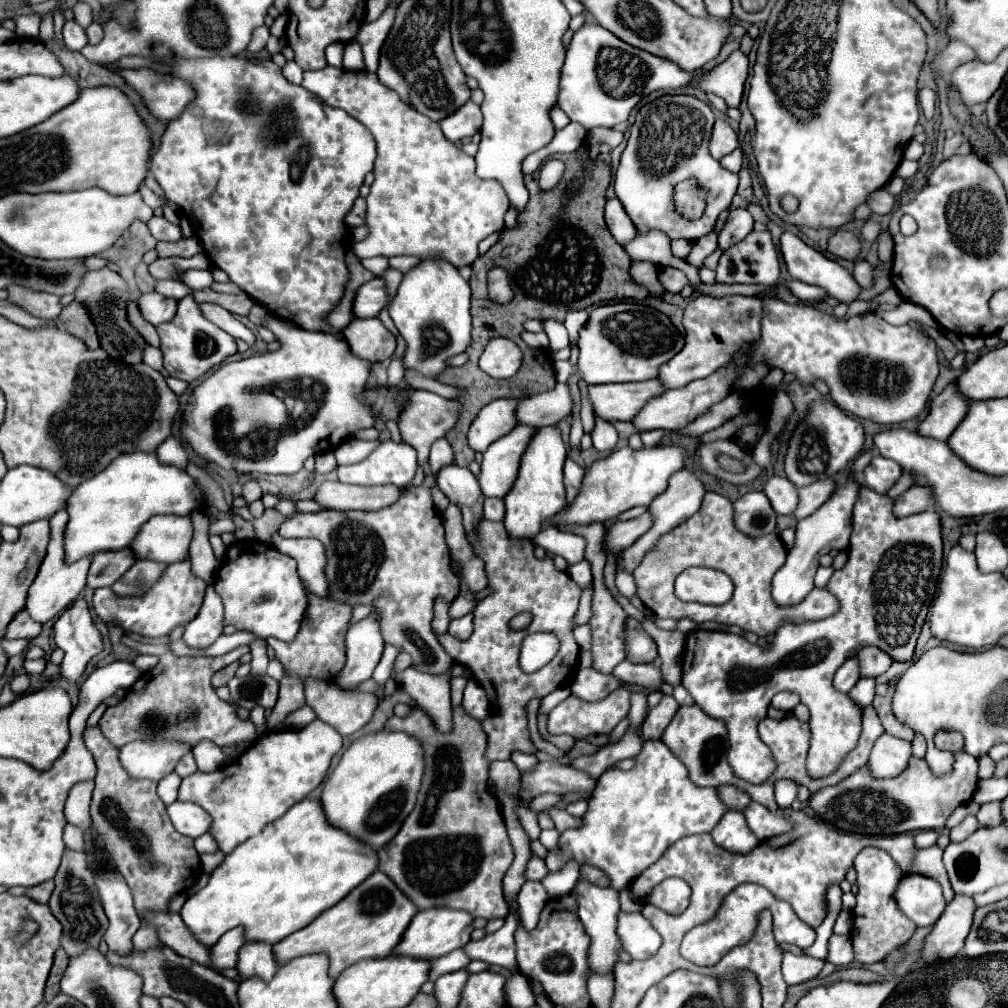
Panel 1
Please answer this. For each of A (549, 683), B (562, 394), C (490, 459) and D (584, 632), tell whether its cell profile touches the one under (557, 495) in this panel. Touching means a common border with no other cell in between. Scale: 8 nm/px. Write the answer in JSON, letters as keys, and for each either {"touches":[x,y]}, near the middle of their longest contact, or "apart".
{"A":{"touches":[510,535]},"B":{"touches":[545,426]},"C":{"touches":[519,464]},"D":"apart"}

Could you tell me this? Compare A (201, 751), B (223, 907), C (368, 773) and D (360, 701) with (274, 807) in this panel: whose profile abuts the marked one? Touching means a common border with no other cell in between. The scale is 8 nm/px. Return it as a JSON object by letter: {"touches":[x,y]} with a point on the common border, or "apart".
{"A":{"touches":[211,771]},"B":{"touches":[265,826]},"C":{"touches":[326,773]},"D":{"touches":[331,727]}}

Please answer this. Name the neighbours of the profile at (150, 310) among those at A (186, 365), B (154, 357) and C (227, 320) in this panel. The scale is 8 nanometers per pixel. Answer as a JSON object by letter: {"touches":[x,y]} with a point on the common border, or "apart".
{"A":{"touches":[170,319]},"B":"apart","C":"apart"}

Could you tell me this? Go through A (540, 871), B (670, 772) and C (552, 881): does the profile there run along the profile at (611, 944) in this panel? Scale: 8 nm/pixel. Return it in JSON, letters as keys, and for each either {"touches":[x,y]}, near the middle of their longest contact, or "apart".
{"A":"apart","B":{"touches":[613,887]},"C":{"touches":[575,885]}}

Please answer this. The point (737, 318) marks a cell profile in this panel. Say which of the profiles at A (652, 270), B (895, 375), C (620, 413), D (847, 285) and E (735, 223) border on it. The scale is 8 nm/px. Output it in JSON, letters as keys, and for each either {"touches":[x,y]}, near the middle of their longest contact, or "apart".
{"A":"apart","B":{"touches":[760,321]},"C":{"touches":[660,383]},"D":"apart","E":"apart"}

